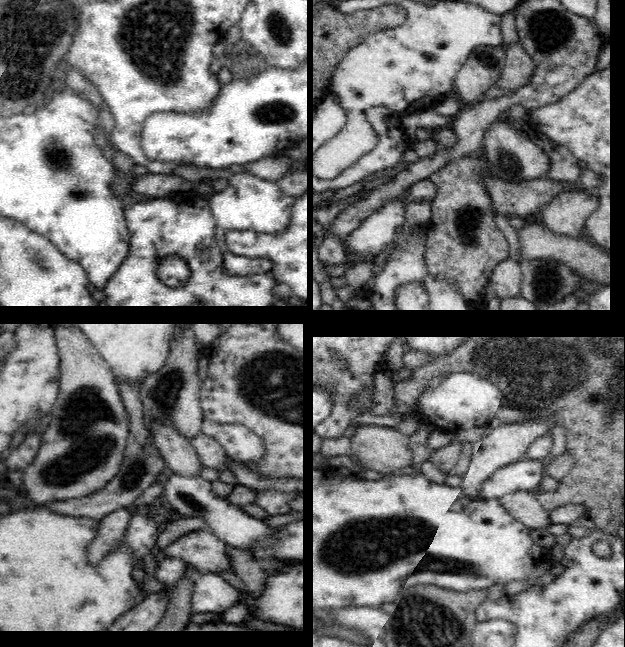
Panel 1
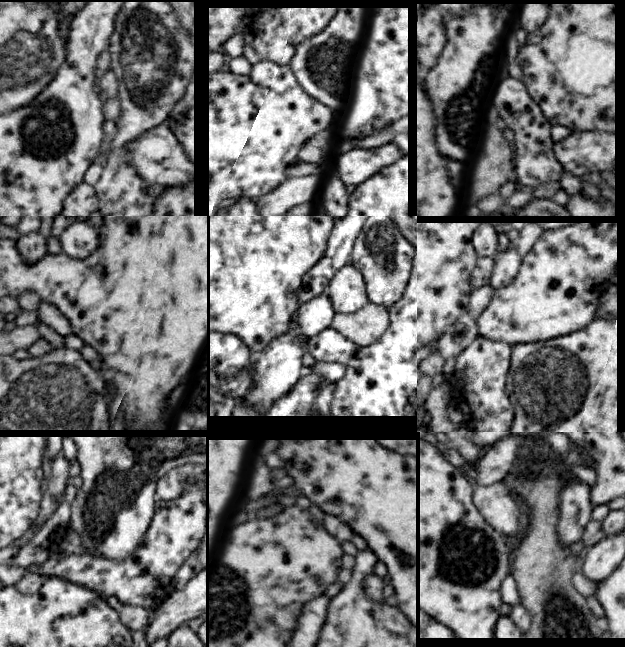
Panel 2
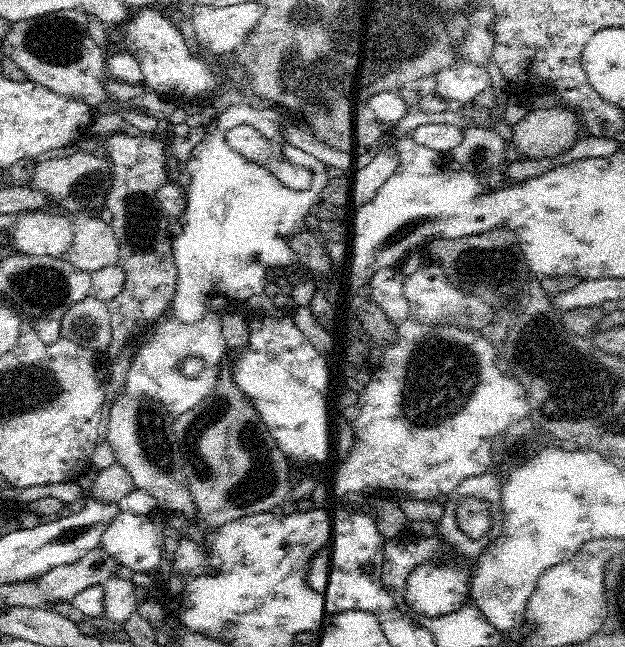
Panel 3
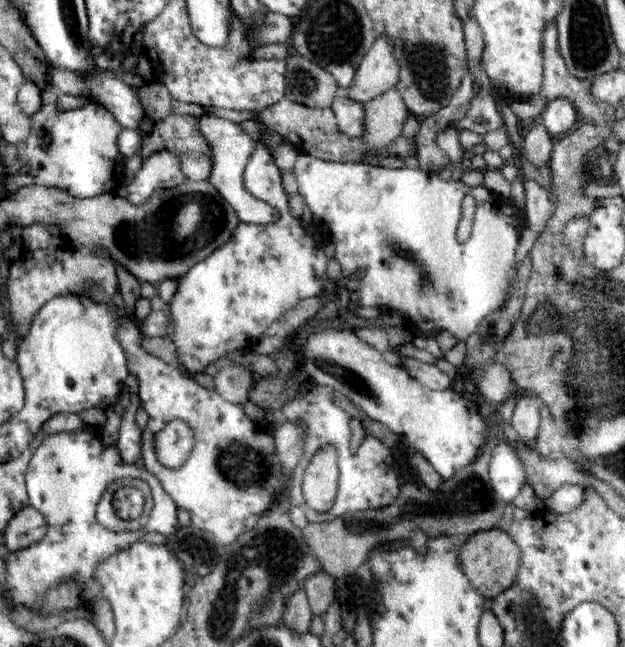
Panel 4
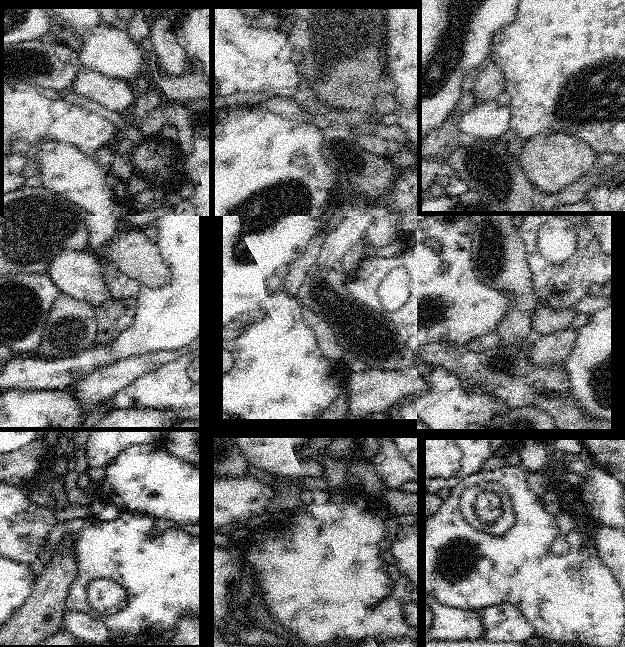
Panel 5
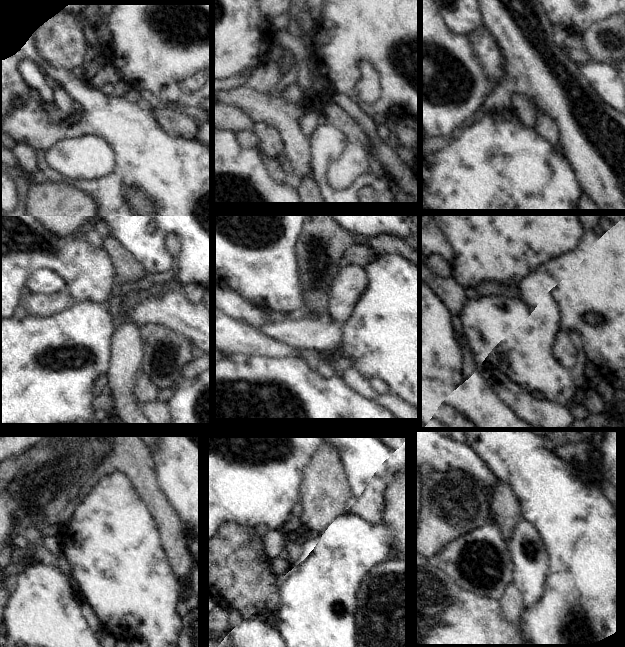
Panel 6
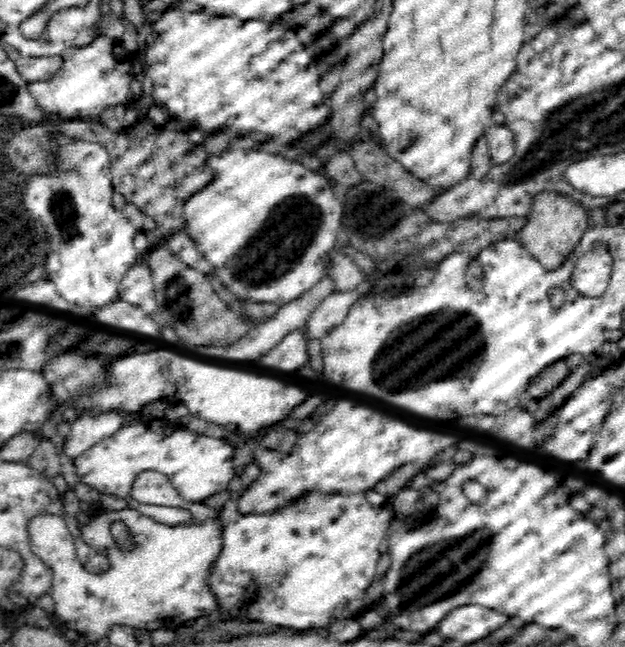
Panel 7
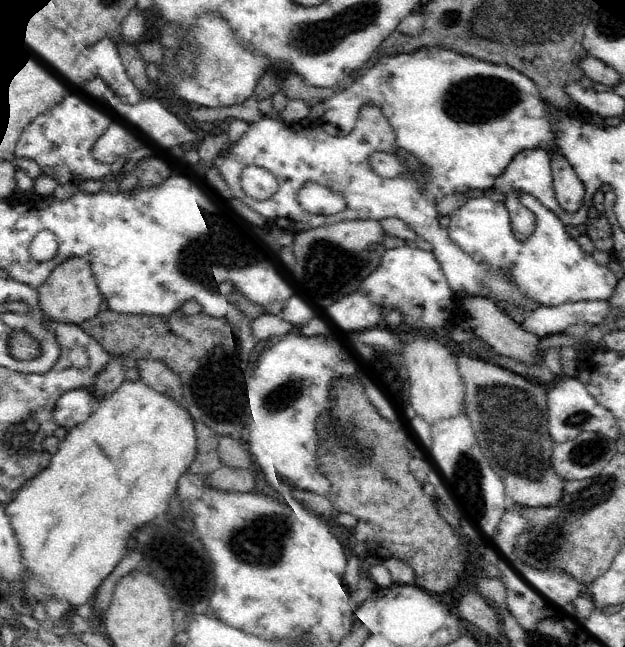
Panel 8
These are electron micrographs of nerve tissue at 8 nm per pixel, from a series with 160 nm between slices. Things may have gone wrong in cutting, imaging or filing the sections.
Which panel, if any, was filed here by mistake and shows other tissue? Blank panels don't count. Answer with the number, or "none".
2

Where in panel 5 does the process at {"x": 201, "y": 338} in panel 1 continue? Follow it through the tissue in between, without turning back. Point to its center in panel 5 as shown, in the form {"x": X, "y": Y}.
{"x": 71, "y": 329}

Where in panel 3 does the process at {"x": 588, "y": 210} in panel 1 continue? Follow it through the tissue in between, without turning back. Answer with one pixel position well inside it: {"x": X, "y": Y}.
{"x": 46, "y": 235}

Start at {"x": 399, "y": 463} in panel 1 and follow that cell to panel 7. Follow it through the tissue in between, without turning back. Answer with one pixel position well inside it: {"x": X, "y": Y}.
{"x": 555, "y": 226}

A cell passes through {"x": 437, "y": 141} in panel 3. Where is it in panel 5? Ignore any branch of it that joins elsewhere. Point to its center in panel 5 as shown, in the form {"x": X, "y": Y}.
{"x": 488, "y": 121}

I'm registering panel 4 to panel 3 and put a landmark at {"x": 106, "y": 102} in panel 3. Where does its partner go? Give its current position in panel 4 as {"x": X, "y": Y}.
{"x": 528, "y": 105}

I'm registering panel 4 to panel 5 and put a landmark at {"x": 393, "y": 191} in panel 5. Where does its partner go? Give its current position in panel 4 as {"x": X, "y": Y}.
{"x": 443, "y": 399}

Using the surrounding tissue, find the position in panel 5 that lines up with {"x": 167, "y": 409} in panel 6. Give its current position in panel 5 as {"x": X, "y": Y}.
{"x": 325, "y": 159}

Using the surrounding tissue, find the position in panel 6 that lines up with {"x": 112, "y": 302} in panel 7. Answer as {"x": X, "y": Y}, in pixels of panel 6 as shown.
{"x": 392, "y": 500}

